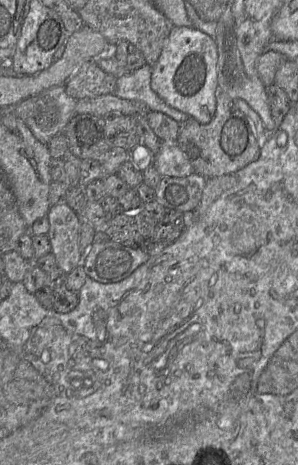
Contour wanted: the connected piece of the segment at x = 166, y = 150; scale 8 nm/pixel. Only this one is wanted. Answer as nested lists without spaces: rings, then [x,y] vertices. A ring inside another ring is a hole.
[[[162,141],[152,164],[162,177],[187,177],[194,173],[193,166],[177,141]]]

